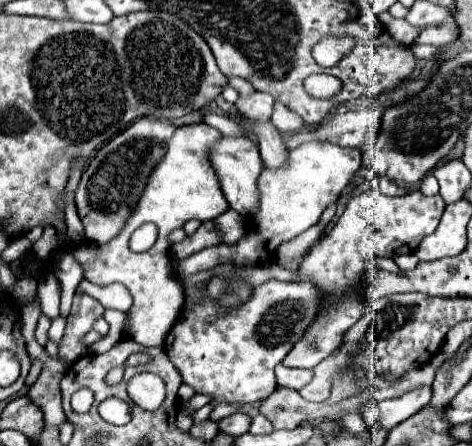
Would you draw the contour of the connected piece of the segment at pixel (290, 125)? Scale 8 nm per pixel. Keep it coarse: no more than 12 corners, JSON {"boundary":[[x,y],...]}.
{"boundary":[[275,101],[271,121],[285,135],[299,131],[303,119]]}

